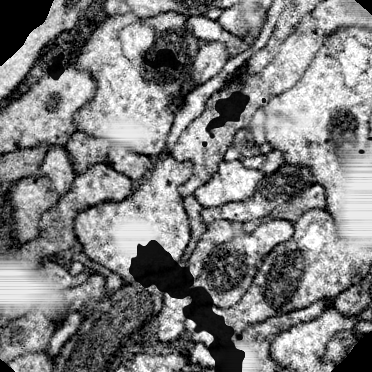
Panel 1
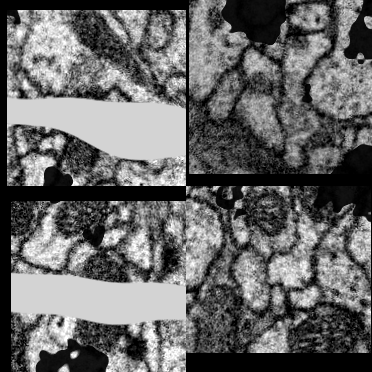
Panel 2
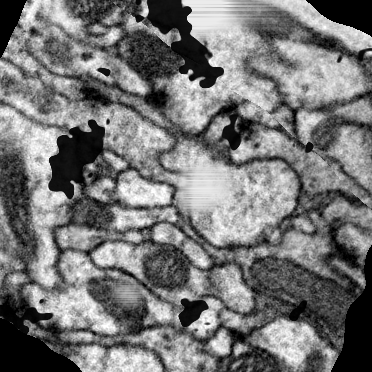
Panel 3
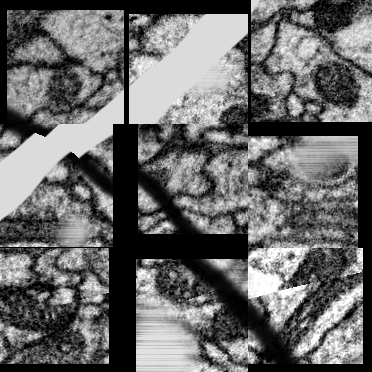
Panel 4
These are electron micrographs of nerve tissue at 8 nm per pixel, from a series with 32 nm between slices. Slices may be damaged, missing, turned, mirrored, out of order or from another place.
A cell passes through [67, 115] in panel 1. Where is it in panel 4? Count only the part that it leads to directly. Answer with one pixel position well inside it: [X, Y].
[102, 30]

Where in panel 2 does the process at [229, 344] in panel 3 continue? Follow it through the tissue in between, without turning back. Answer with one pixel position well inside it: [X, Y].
[307, 299]

